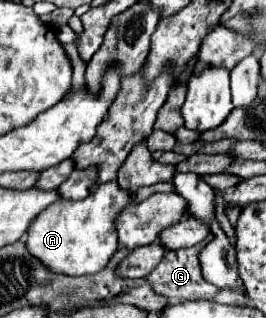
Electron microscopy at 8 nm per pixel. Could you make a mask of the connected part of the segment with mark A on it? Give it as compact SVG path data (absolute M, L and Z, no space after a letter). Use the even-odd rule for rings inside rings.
M117 181L101 183L89 197L81 201L61 199L41 211L27 233L27 249L55 273L89 275L107 267L117 251L117 217L133 201L133 193L121 189Z

